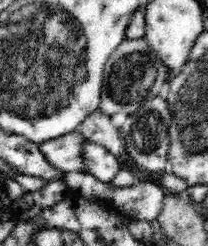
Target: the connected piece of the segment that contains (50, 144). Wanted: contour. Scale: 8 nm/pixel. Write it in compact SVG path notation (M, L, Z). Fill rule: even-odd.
M76 129L64 136L54 138L54 140L40 142L38 146L44 154L44 158L54 167L65 173L83 172L86 170L86 163L80 156L82 156L82 142L84 140L87 138Z

